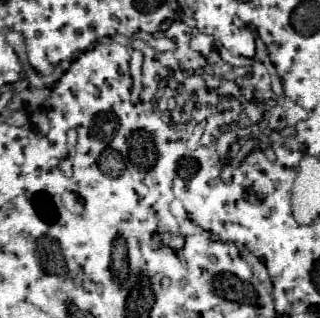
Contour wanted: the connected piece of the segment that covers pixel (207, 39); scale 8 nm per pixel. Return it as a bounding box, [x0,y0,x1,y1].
[190,29,213,55]

